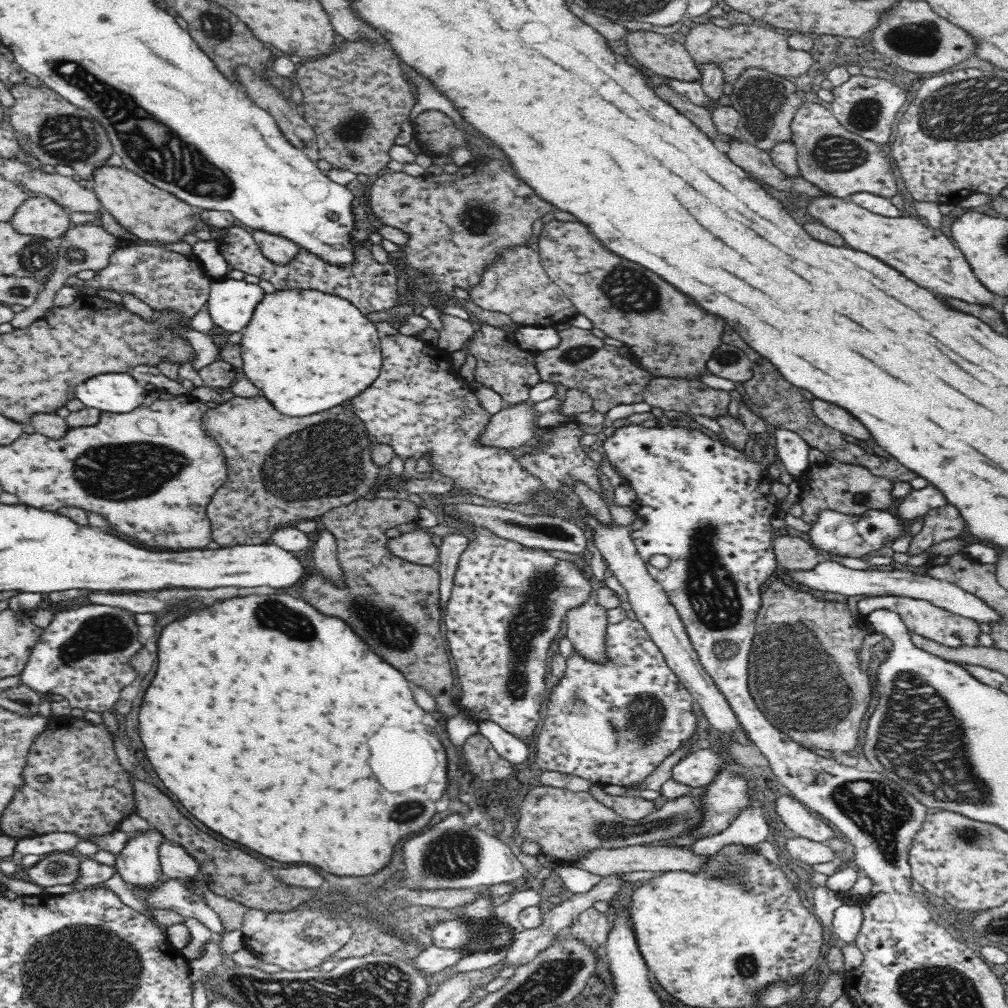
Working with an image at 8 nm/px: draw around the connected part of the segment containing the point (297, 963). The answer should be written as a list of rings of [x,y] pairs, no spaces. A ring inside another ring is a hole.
[[[206,892],[204,902],[222,918],[226,934],[240,930],[244,934],[244,944],[250,944],[256,954],[262,954],[262,960],[266,964],[276,964],[286,972],[306,972],[320,968],[352,938],[350,918],[332,918],[330,914],[318,910],[300,910],[294,914],[264,914],[260,910],[244,908],[242,904],[214,892]]]

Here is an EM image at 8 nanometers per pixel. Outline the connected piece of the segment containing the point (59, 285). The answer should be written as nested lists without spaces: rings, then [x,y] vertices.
[[[84,224],[84,226],[76,226],[76,228],[68,230],[64,234],[64,238],[58,242],[58,262],[54,266],[52,276],[44,284],[44,290],[40,292],[40,296],[38,296],[38,300],[36,300],[36,304],[32,308],[28,308],[28,310],[16,310],[16,316],[10,322],[12,328],[16,328],[16,330],[28,328],[30,324],[38,322],[40,318],[46,318],[48,310],[54,308],[54,294],[66,286],[66,280],[70,276],[78,276],[80,272],[86,272],[86,270],[100,272],[100,270],[108,268],[110,258],[118,250],[120,250],[120,240],[114,234],[110,234],[106,228],[102,228],[102,226],[86,226]]]

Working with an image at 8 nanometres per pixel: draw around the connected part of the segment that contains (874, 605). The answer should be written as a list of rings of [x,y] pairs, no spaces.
[[[880,596],[880,598],[864,598],[858,604],[858,612],[868,616],[870,612],[878,610],[878,608],[888,608],[892,612],[898,612],[902,616],[902,620],[906,622],[906,626],[910,628],[910,632],[920,634],[926,640],[932,640],[944,648],[950,650],[960,650],[960,648],[982,648],[980,646],[980,636],[982,636],[982,628],[978,622],[950,614],[942,608],[936,608],[932,604],[928,604],[926,600],[910,600],[910,598],[900,598],[900,596]]]

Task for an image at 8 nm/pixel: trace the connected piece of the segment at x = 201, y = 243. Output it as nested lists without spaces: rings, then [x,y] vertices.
[[[198,240],[190,246],[194,258],[200,262],[206,276],[214,280],[224,280],[228,276],[228,260],[218,250],[216,240]]]

